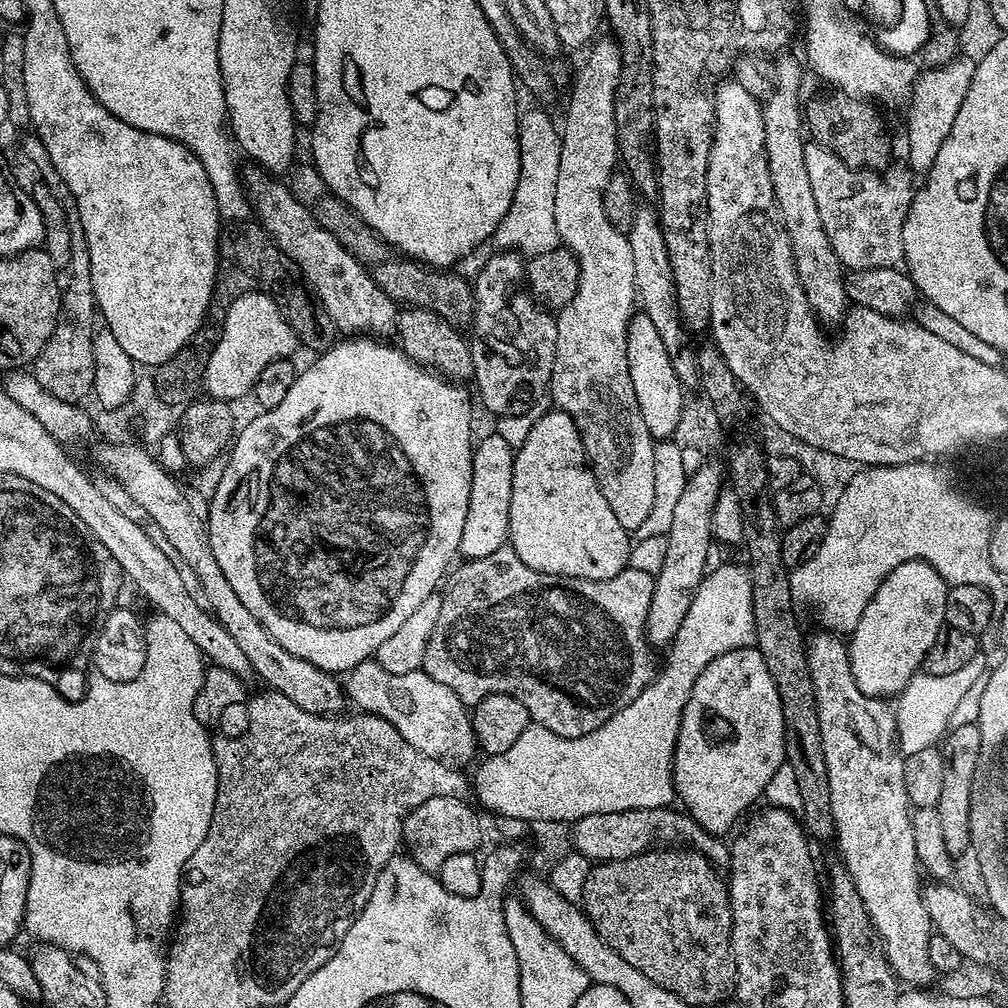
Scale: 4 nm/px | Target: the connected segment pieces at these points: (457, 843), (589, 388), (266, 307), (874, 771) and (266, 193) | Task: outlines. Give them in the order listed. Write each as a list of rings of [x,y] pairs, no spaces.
[[[435,796],[422,802],[422,806],[418,806],[404,819],[403,847],[405,849],[408,847],[407,855],[418,866],[422,866],[422,870],[433,874],[439,873],[442,862],[446,862],[446,858],[451,858],[454,854],[477,851],[476,847],[480,844],[480,820],[476,817],[477,809],[475,807],[472,809],[466,801],[467,799],[458,796]]]
[[[607,38],[597,39],[591,45],[588,57],[584,60],[584,65],[576,72],[576,81],[572,84],[572,93],[568,96],[568,113],[562,120],[562,131],[560,134],[560,157],[558,158],[558,182],[554,186],[554,226],[558,226],[558,234],[563,247],[568,248],[576,255],[576,261],[580,267],[580,277],[578,278],[578,290],[574,298],[566,307],[559,309],[556,316],[556,329],[558,330],[558,342],[556,343],[556,361],[552,367],[552,382],[550,385],[550,397],[559,411],[570,414],[574,418],[574,426],[578,426],[578,434],[582,438],[584,452],[588,456],[588,465],[592,468],[594,478],[602,490],[602,498],[610,502],[610,510],[614,510],[614,518],[630,534],[646,522],[650,515],[650,509],[654,507],[654,441],[650,430],[646,430],[646,422],[642,422],[642,410],[638,410],[638,398],[634,398],[634,382],[630,382],[630,366],[626,362],[626,338],[628,337],[628,327],[632,321],[634,313],[638,308],[638,297],[636,294],[636,279],[634,278],[634,258],[630,254],[630,242],[627,235],[617,230],[610,224],[610,218],[606,216],[606,210],[603,206],[603,194],[606,190],[606,182],[612,177],[613,172],[618,168],[618,153],[616,151],[616,127],[614,126],[614,90],[618,86],[618,78],[622,70],[622,54],[620,45],[615,39]]]
[[[263,291],[247,292],[227,305],[220,341],[212,350],[208,369],[205,367],[202,372],[203,385],[213,400],[237,402],[242,399],[244,392],[251,393],[255,389],[258,374],[262,374],[270,362],[291,357],[296,344],[298,348],[296,332],[272,301],[271,295]]]
[[[827,630],[817,631],[817,636],[807,641],[808,661],[810,662],[810,678],[814,678],[814,690],[816,691],[816,705],[818,706],[818,722],[820,723],[820,733],[822,734],[822,754],[826,754],[826,774],[830,774],[830,810],[834,814],[836,823],[835,843],[840,843],[842,863],[848,868],[853,876],[854,884],[861,894],[862,902],[868,911],[872,921],[875,935],[884,943],[884,956],[888,959],[887,967],[892,970],[896,979],[908,986],[928,986],[934,977],[934,969],[930,962],[930,938],[934,934],[932,919],[926,910],[926,902],[920,884],[922,869],[920,862],[916,858],[916,847],[914,846],[914,830],[912,829],[913,809],[908,802],[906,786],[904,785],[904,756],[900,751],[900,745],[896,743],[896,713],[893,705],[887,699],[878,696],[868,696],[858,686],[854,680],[854,670],[850,668],[850,658],[848,657],[848,645],[835,632]]]
[[[248,166],[242,172],[242,183],[247,191],[251,211],[269,238],[289,256],[300,269],[301,277],[314,293],[319,307],[328,317],[327,323],[340,334],[371,334],[376,338],[388,338],[396,327],[398,306],[374,282],[371,271],[359,264],[351,254],[316,221],[313,209],[298,202],[287,183],[280,184],[275,175],[259,166]]]

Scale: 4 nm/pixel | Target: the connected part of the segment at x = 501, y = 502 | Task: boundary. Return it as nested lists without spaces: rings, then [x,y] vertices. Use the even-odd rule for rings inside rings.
[[[489,434],[475,441],[472,454],[472,477],[470,478],[470,502],[466,506],[466,522],[462,525],[459,555],[464,560],[486,558],[486,554],[494,554],[494,550],[505,547],[509,543],[508,527],[510,526],[510,494],[512,493],[512,458],[514,449],[506,442],[506,438]]]

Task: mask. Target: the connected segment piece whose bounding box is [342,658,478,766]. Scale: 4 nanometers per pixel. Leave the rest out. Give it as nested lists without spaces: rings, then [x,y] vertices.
[[[374,658],[363,660],[361,664],[354,666],[352,671],[347,673],[342,687],[347,699],[351,703],[353,700],[360,707],[357,709],[361,713],[380,716],[386,722],[390,722],[394,726],[394,730],[398,730],[398,734],[402,734],[402,738],[406,738],[406,742],[410,742],[410,746],[414,746],[414,750],[422,750],[422,754],[426,754],[430,758],[445,760],[446,763],[453,766],[465,766],[464,764],[468,763],[471,765],[477,759],[478,745],[472,729],[472,717],[469,709],[458,698],[458,694],[454,694],[454,690],[450,690],[450,686],[442,686],[442,682],[434,682],[422,670],[410,674],[389,674],[387,670],[382,670],[382,666],[378,666],[378,662]]]

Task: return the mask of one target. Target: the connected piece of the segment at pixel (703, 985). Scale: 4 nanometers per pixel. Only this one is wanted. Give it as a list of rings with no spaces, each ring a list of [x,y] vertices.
[[[676,846],[671,850],[649,850],[641,856],[626,858],[625,860],[605,860],[597,863],[584,877],[584,894],[582,897],[582,910],[588,916],[588,920],[596,928],[599,936],[609,944],[634,970],[642,970],[650,982],[658,982],[666,990],[678,994],[690,1006],[696,1004],[723,1005],[736,991],[736,960],[732,956],[732,908],[728,904],[728,886],[718,873],[717,865],[711,864],[699,850],[689,850],[684,846]]]

